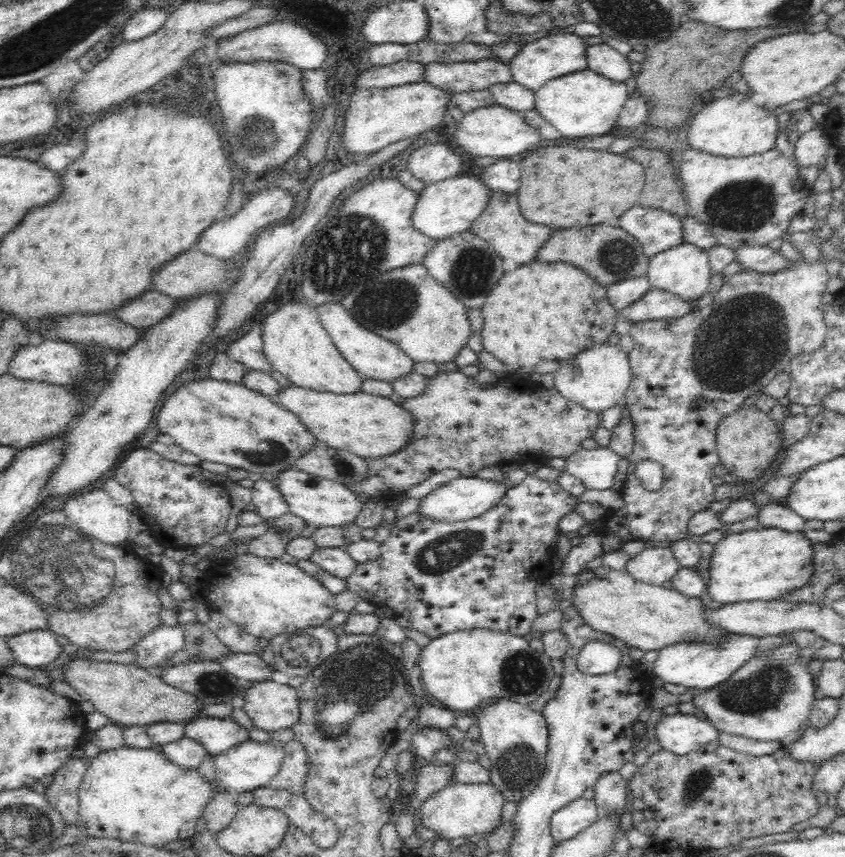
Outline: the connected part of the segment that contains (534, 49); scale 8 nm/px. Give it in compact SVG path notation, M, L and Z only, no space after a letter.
M553 31L546 37L524 43L518 53L509 60L512 81L524 85L524 88L536 92L549 80L572 74L587 68L585 48L588 46L583 37L566 31Z

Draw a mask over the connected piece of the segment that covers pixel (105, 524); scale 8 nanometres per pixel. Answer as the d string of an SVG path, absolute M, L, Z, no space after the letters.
M94 489L88 493L78 494L66 500L62 510L74 523L74 527L90 539L96 538L106 544L126 545L126 540L132 538L130 525L134 522L134 515L126 507L117 504L104 489Z

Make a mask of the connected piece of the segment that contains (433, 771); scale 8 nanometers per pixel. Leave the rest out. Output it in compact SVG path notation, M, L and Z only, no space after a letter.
M437 763L426 764L412 772L411 777L416 783L415 797L421 802L430 798L432 794L453 782L454 773L455 765Z

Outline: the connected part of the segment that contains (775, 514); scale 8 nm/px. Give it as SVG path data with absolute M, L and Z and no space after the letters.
M776 501L766 504L757 513L760 527L776 527L785 531L803 531L806 520L794 510Z

